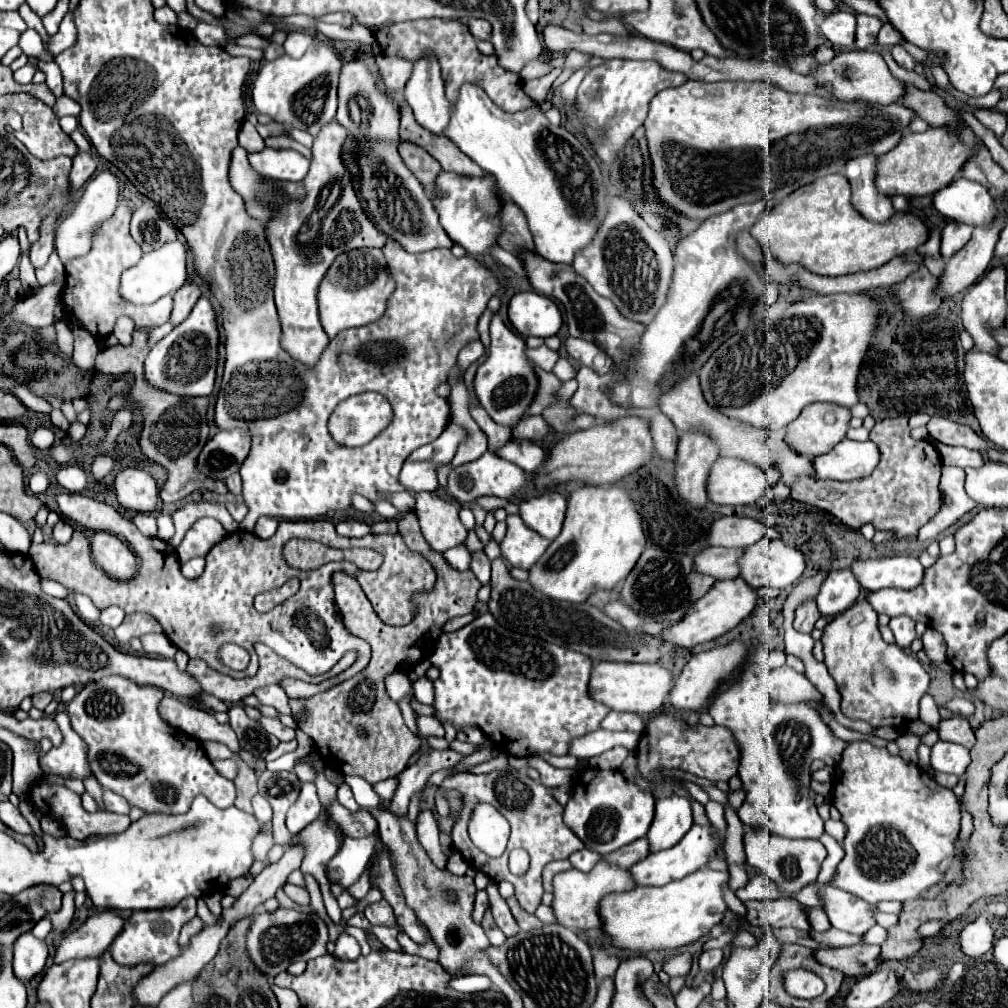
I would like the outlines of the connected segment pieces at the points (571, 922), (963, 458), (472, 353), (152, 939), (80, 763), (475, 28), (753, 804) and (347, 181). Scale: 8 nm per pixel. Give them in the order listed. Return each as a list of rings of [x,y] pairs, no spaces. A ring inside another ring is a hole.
[[[598,861],[592,871],[582,873],[578,869],[570,869],[564,873],[558,873],[552,881],[554,885],[554,901],[552,901],[552,911],[556,917],[556,923],[562,927],[568,927],[572,931],[588,931],[588,929],[598,929],[600,927],[600,917],[598,917],[598,903],[604,895],[610,893],[620,893],[620,891],[630,891],[634,889],[634,881],[626,869],[620,869],[612,863]]]
[[[936,443],[936,449],[940,451],[940,457],[944,465],[956,465],[956,467],[982,467],[984,459],[980,451],[972,451],[966,447],[948,447],[942,443]]]
[[[476,341],[476,343],[468,343],[468,347],[464,347],[464,351],[460,351],[460,355],[458,355],[458,363],[460,363],[460,367],[466,371],[468,365],[474,363],[484,351],[486,351],[486,349],[484,349],[484,345],[482,345],[480,341]]]
[[[196,897],[182,899],[174,909],[160,909],[160,911],[136,911],[126,919],[122,935],[112,941],[110,953],[116,963],[120,965],[138,965],[150,961],[154,965],[162,965],[174,959],[180,953],[178,947],[178,933],[186,921],[196,915]]]
[[[60,711],[54,717],[64,740],[60,747],[52,747],[46,757],[40,757],[40,765],[44,773],[54,773],[60,777],[72,779],[86,779],[92,777],[90,763],[88,763],[88,745],[84,739],[72,729],[70,719],[65,711]]]
[[[470,19],[468,27],[470,27],[470,33],[474,35],[474,39],[480,39],[480,41],[490,39],[492,27],[490,27],[488,21],[484,21],[484,19]]]
[[[754,665],[746,667],[740,681],[734,683],[730,689],[718,693],[716,699],[712,699],[712,707],[708,707],[708,713],[712,715],[714,723],[728,727],[736,735],[736,743],[740,743],[738,777],[742,781],[746,799],[738,809],[738,817],[746,827],[764,825],[780,837],[818,839],[824,833],[824,821],[816,811],[814,799],[810,797],[810,765],[814,759],[840,759],[842,751],[846,749],[846,743],[832,735],[832,731],[820,719],[820,713],[812,703],[776,703],[774,699],[770,699],[760,687],[754,669]]]
[[[328,123],[322,127],[312,147],[312,163],[310,171],[304,179],[306,199],[290,201],[284,199],[274,187],[270,187],[248,163],[248,153],[242,147],[232,151],[230,161],[230,185],[244,199],[260,197],[268,199],[276,205],[276,217],[266,223],[268,243],[272,247],[274,263],[276,263],[276,281],[274,281],[274,299],[278,307],[278,317],[282,325],[280,345],[292,359],[314,367],[328,347],[328,335],[324,333],[318,317],[318,301],[316,291],[326,275],[332,261],[350,249],[358,247],[382,247],[386,243],[386,235],[376,229],[376,225],[364,213],[356,191],[352,189],[352,175],[342,161],[342,149],[348,139],[348,131],[338,123]]]

